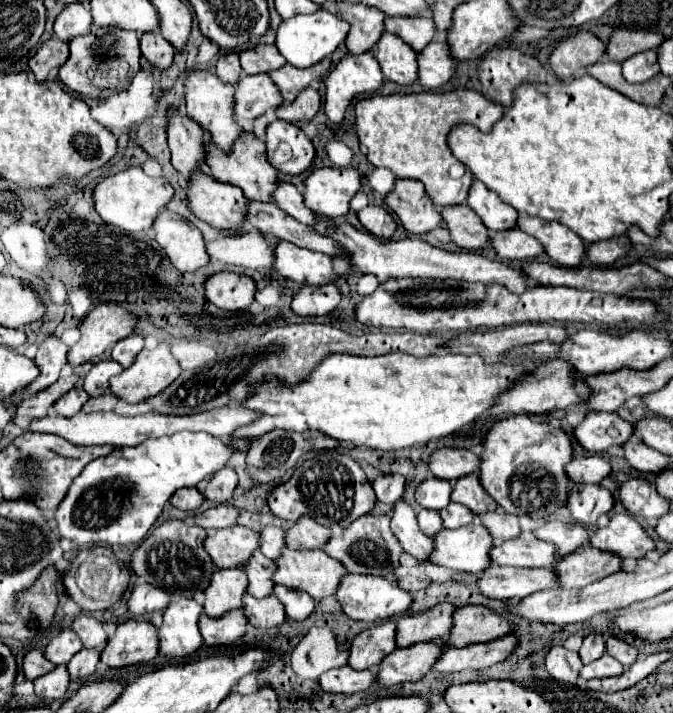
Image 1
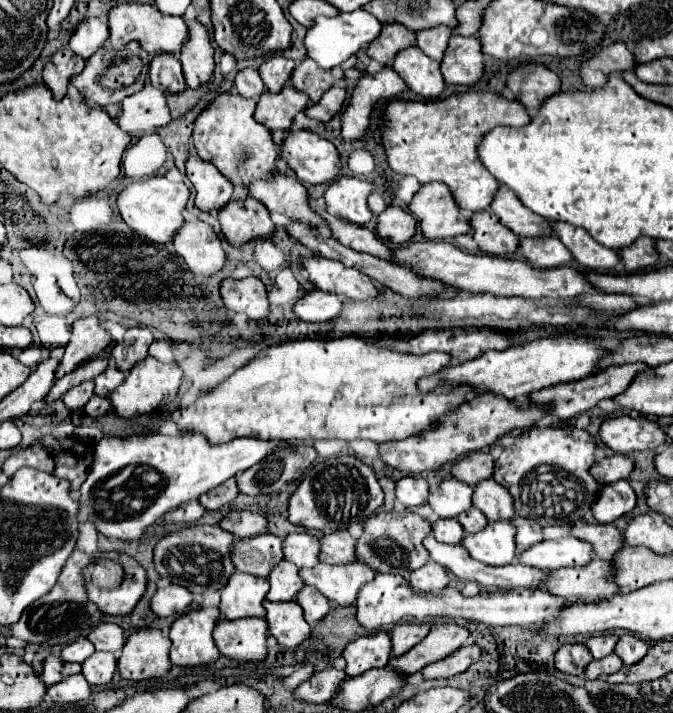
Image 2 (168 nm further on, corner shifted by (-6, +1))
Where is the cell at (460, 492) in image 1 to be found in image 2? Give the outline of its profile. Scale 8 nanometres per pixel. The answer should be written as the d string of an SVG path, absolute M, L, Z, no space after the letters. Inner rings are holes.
M492 478L482 480L474 486L472 504L484 512L488 522L510 520L510 516L514 516L514 502L510 500L510 494Z

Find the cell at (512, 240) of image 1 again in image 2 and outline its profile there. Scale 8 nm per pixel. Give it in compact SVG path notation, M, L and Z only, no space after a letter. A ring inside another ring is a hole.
M520 238L520 252L524 258L538 268L556 268L572 260L568 248L556 238Z

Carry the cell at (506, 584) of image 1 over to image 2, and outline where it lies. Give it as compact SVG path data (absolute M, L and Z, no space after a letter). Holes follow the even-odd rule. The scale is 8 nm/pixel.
M594 558L586 566L552 570L546 582L540 584L540 590L570 600L580 598L582 602L598 602L616 594L618 586L612 582L610 564Z

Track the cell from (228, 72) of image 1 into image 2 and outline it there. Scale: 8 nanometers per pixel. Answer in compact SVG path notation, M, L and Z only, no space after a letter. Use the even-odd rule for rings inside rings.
M244 68L236 74L234 88L238 94L242 94L246 98L258 98L266 86L262 84L262 78L258 76L258 72L254 68Z

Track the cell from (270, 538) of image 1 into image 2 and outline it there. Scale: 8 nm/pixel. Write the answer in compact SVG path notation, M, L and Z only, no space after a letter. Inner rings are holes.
M288 534L282 540L282 550L284 558L294 562L298 568L318 562L318 540L310 534Z

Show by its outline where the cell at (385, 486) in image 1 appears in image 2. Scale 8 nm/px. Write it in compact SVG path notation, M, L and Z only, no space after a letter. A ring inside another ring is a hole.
M404 476L402 480L396 482L396 498L406 508L414 508L418 504L424 504L428 494L430 494L428 482L420 476Z

